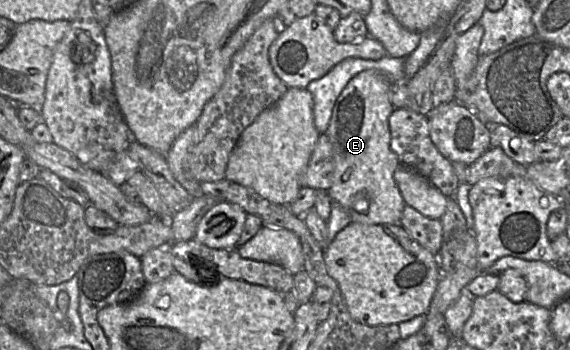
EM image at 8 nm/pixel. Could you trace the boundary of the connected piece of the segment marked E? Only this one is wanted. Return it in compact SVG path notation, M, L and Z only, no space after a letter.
M368 69L358 73L348 82L347 86L343 89L340 96L338 97L332 111L328 128L325 132L333 148L335 164L332 186L327 191L332 201L340 204L349 213L352 222L359 222L363 224L400 224L402 212L406 205L394 180L394 172L401 163L398 159L398 156L391 149L389 117L395 109L390 99L392 83L394 83L394 81L391 78L376 69Z

